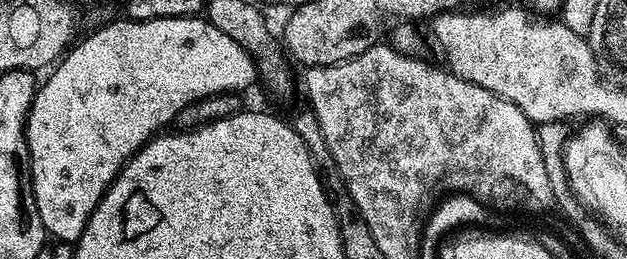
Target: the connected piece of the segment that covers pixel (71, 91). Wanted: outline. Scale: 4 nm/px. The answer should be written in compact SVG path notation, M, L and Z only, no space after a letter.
M201 16L169 17L168 19L152 19L151 21L121 20L114 21L111 25L106 25L103 29L96 30L95 33L90 34L82 42L79 40L53 66L52 72L54 74L43 85L41 82L40 88L35 92L30 113L26 117L24 136L26 138L26 146L30 152L30 181L34 185L36 207L40 211L40 219L44 223L47 234L58 243L76 243L80 240L84 227L92 215L92 211L100 203L100 199L106 194L107 189L110 188L110 184L118 178L119 171L126 166L127 161L151 137L155 136L159 131L165 130L173 122L175 115L184 107L188 107L194 101L204 99L208 95L216 95L217 93L242 93L246 91L246 88L253 81L256 81L256 62L252 54L244 47L240 47L240 43L236 43L236 39L232 39L232 35L224 35L224 31L212 27L209 21L203 19Z

